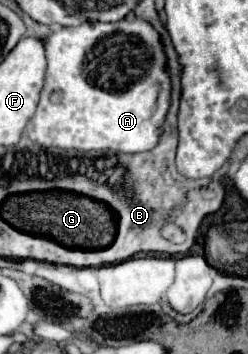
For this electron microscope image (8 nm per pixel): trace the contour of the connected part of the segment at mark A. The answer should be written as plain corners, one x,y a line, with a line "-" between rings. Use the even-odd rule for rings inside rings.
121,19
117,23
85,23
79,27
61,27
57,31
53,31
47,39
45,39
45,51
47,51
47,73
45,73
45,85
41,89
41,99
37,105
35,115
29,119
25,133
39,145
43,147
59,147
59,149
79,149
79,151
115,151
115,153
139,153
139,151
149,151
151,147
155,147
157,139
159,139
159,131
165,119
167,111
167,93
169,93
169,75
165,69
165,53
163,53
163,45
159,41
157,31
141,19

